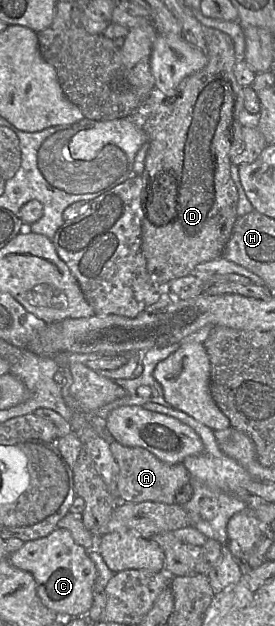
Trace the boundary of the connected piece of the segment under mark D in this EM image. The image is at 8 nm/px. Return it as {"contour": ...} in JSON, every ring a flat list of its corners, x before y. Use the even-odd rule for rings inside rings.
{"contour":[[202,25,203,35,206,42,206,57,208,62,200,71,184,78,173,93,162,93,156,87,150,96,138,107,136,112,130,117,136,120,142,120,142,128,145,131,149,149,145,159,144,171,141,174,144,182,142,193,142,254,146,259,147,271,151,278,166,288,166,285,175,279,187,276,192,273,195,267,201,263,208,262,221,257,226,243,228,242,233,225,237,219,238,192,230,175,230,166,232,157,240,152,243,147,242,125,239,122,239,114,244,109,244,94,236,80,234,67,236,64,234,43,229,35]]}

